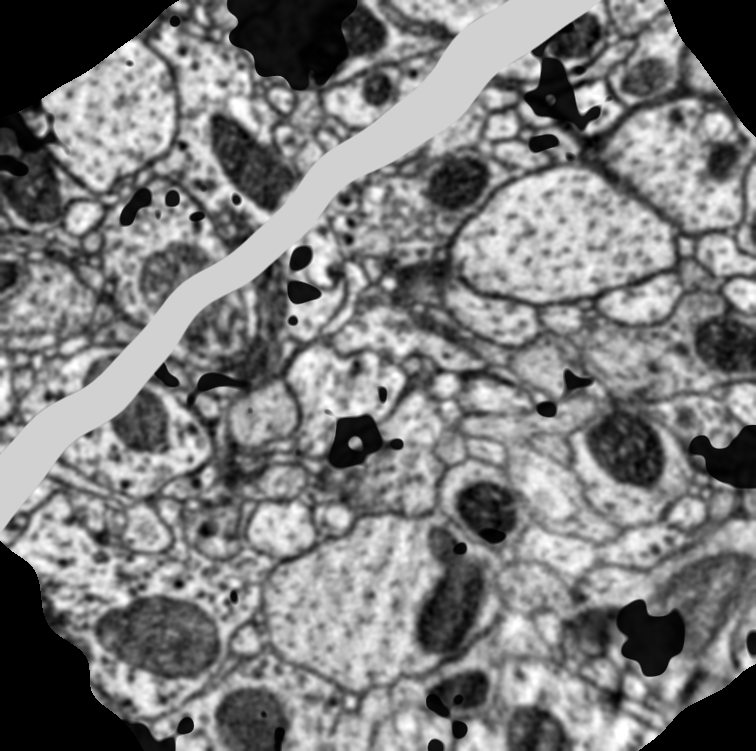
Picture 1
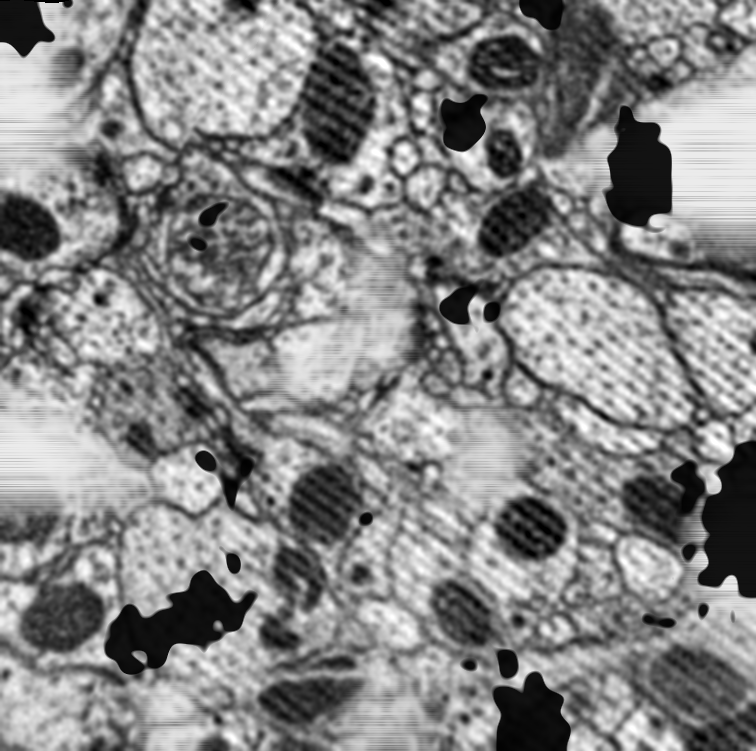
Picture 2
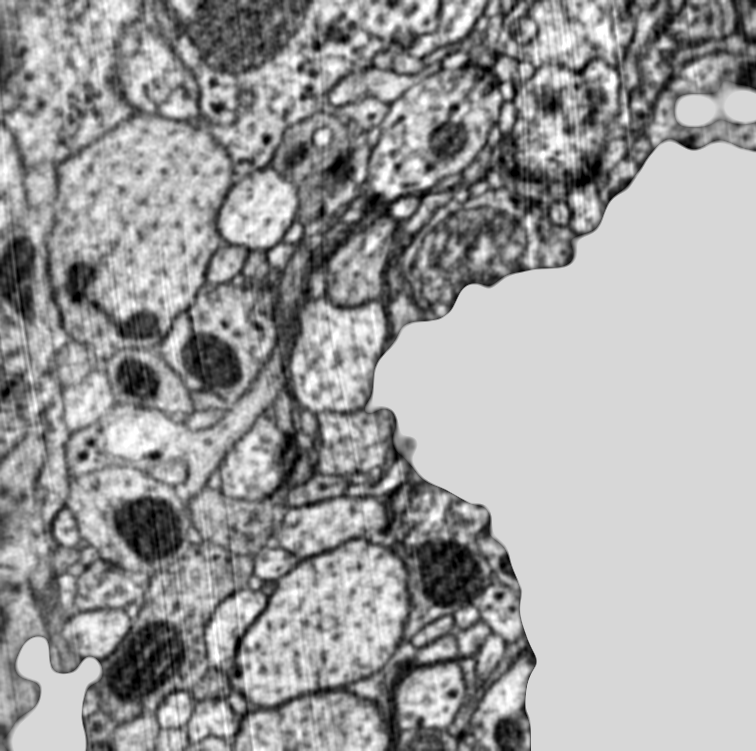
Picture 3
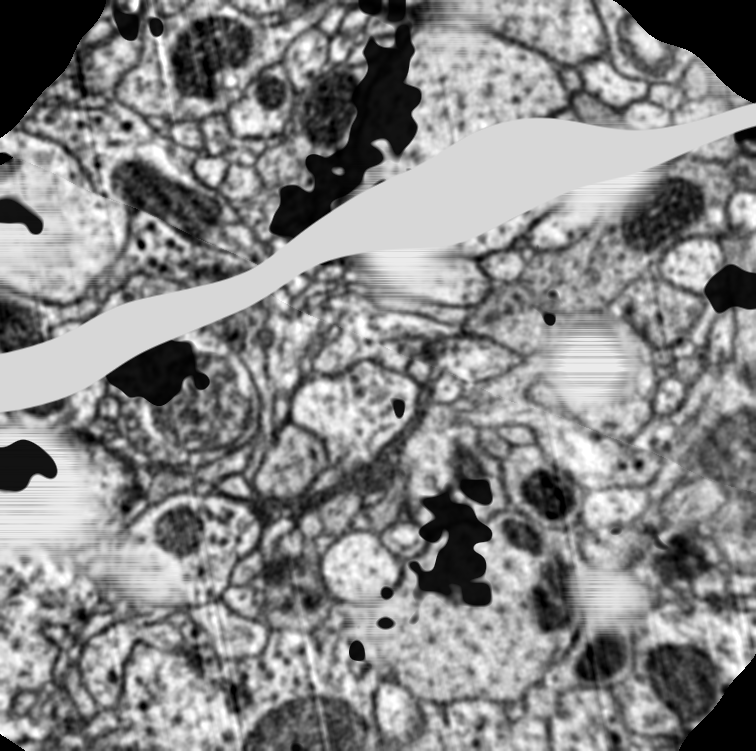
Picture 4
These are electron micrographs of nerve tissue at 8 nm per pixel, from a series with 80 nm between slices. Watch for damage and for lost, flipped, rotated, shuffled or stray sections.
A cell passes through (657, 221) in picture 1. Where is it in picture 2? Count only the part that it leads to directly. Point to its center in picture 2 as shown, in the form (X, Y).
(599, 336)

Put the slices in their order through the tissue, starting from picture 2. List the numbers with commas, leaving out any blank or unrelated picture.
2, 3, 4, 1

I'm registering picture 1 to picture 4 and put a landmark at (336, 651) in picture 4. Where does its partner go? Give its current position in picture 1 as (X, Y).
(227, 583)

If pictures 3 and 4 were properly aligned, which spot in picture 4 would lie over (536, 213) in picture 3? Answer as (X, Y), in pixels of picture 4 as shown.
(132, 417)

